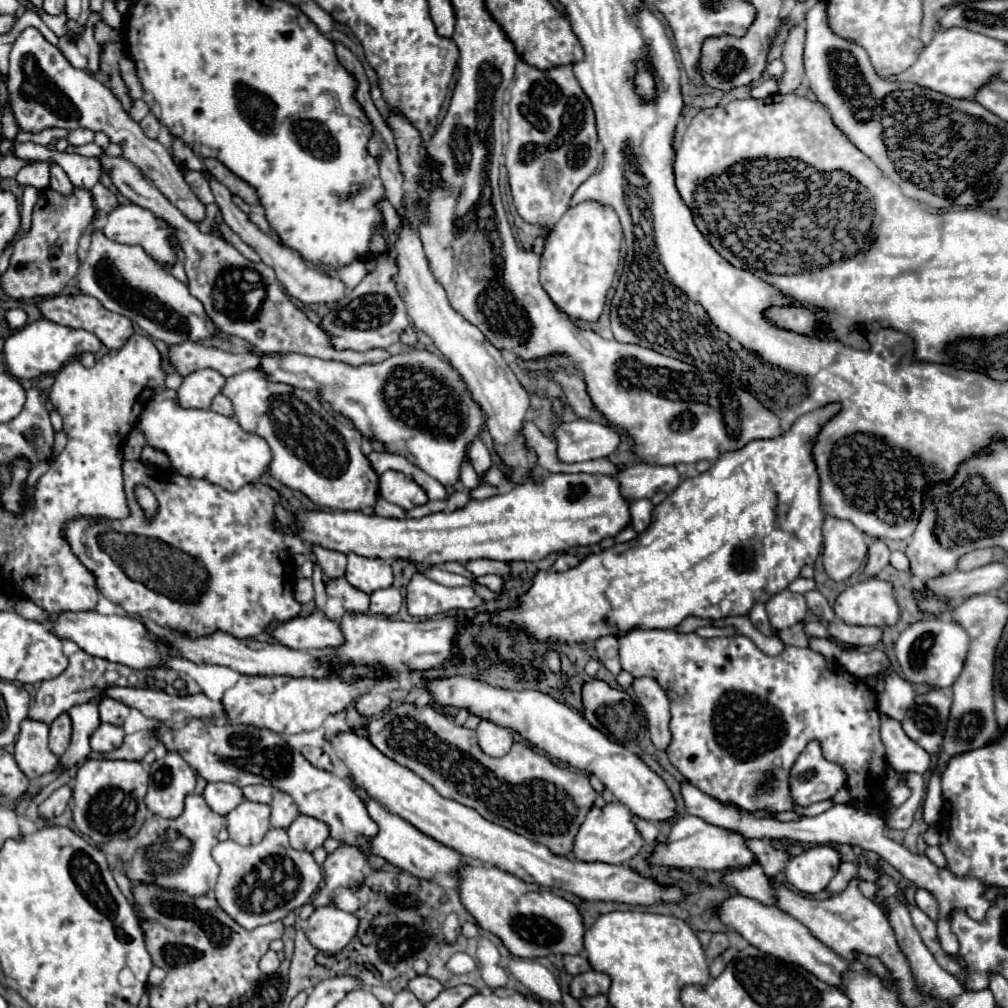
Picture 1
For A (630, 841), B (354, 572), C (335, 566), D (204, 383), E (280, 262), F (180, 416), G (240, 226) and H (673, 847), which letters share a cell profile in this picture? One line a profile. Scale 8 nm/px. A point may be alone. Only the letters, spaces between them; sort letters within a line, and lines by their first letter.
A
B
C
D
E G
F
H

